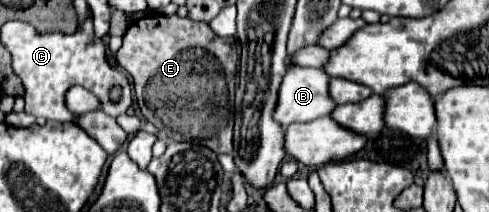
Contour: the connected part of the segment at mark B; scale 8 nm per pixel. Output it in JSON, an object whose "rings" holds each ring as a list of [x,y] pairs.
{"rings":[[[298,66],[288,68],[278,90],[278,102],[272,118],[286,128],[292,122],[310,122],[320,116],[328,116],[336,108],[336,104],[328,96],[328,80],[330,76],[326,76],[326,72],[318,68],[298,68]]]}

